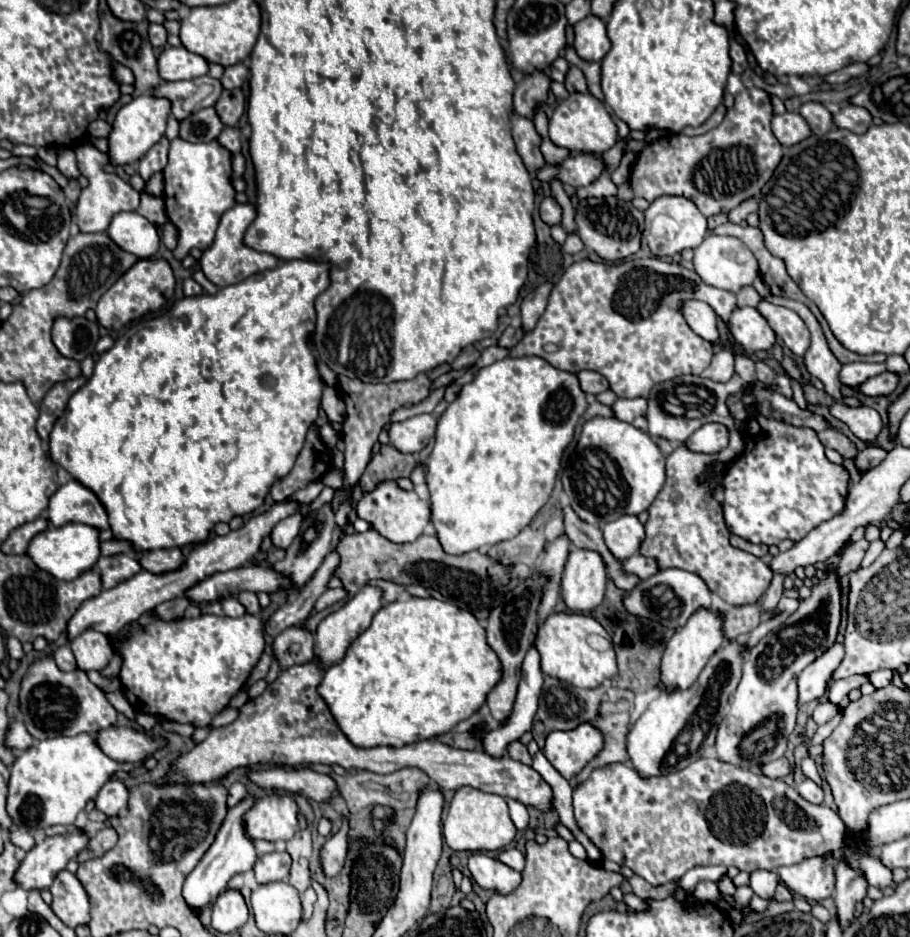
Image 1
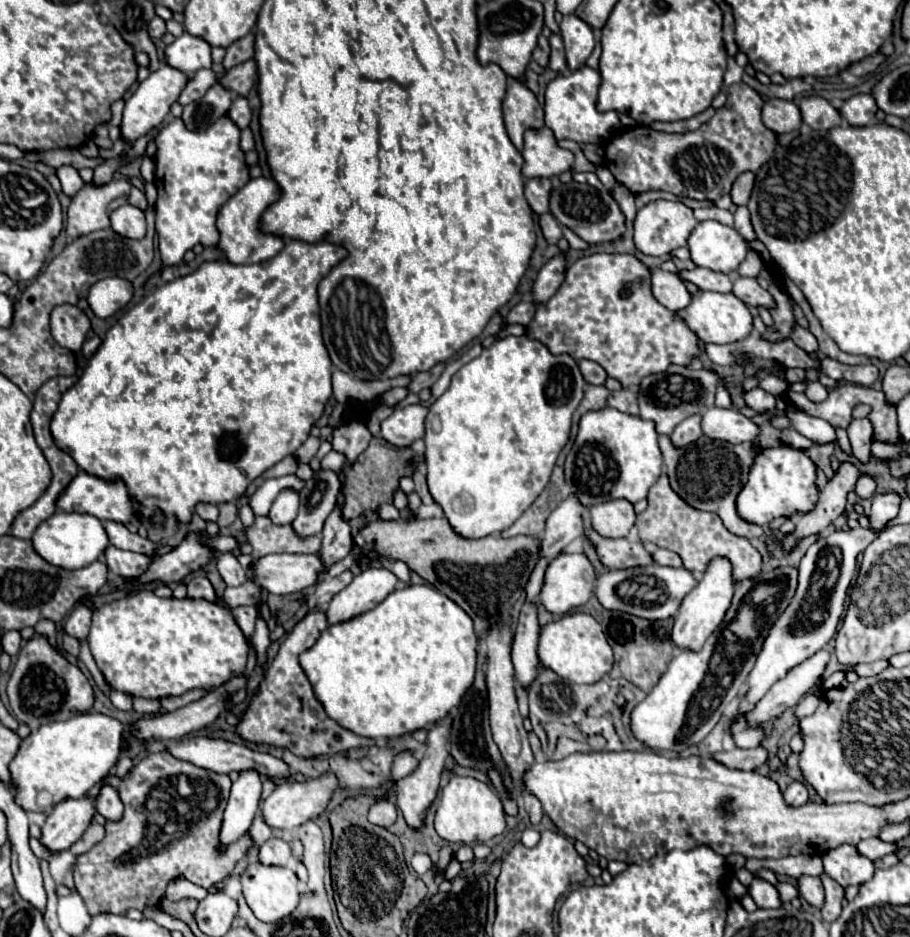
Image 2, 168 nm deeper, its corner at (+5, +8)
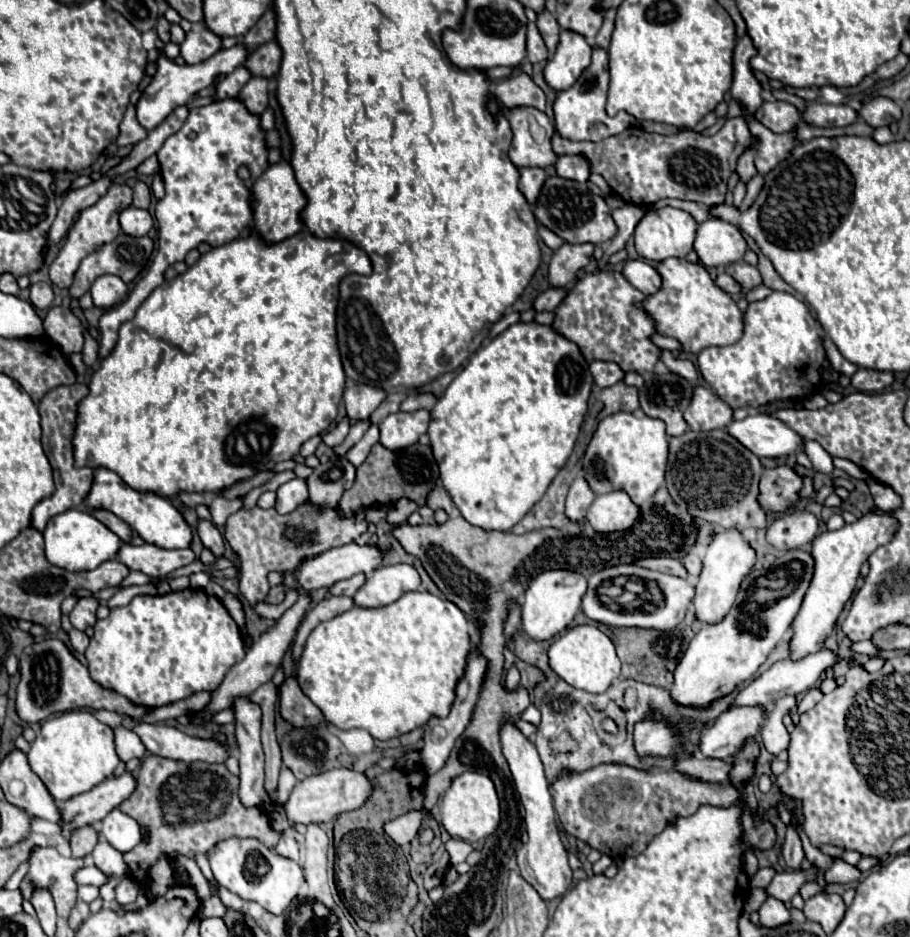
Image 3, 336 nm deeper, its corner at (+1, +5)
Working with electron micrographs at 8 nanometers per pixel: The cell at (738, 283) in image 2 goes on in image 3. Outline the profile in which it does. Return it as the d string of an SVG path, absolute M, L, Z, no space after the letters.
M745 261L729 265L725 271L743 287L743 293L749 293L751 289L763 285L763 279L761 279L761 273L757 271L757 267L747 265Z

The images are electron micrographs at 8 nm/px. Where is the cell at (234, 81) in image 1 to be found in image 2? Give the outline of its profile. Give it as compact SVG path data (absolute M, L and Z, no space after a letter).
M249 32L247 36L239 38L237 42L233 42L229 48L227 48L227 54L225 54L225 60L223 60L223 66L227 70L231 70L233 66L249 60L253 54L255 54L255 32Z

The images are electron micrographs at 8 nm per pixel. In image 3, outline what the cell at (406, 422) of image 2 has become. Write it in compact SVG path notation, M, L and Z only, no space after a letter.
M419 409L419 411L399 411L389 417L385 417L379 423L381 429L381 445L395 451L395 449L405 449L413 443L417 443L419 435L427 433L427 423L429 423L429 411Z

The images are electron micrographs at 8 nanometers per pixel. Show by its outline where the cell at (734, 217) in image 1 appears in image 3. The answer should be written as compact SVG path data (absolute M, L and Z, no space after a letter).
M747 149L741 157L739 157L739 163L737 163L737 175L743 183L749 183L755 175L757 175L757 169L755 169L755 163L753 163L753 151Z

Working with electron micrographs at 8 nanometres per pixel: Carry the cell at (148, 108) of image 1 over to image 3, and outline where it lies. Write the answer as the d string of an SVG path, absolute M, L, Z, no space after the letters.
M157 37L155 47L159 50L160 55L157 59L157 73L153 77L153 81L147 85L147 89L143 91L139 103L137 103L137 121L145 131L155 129L169 113L173 113L175 107L185 105L191 97L195 97L197 91L213 85L217 75L227 75L231 73L235 67L243 65L247 59L247 51L241 45L235 45L231 49L221 49L219 53L215 53L211 59L199 63L199 65L177 65L171 59L167 59L163 55L165 44Z

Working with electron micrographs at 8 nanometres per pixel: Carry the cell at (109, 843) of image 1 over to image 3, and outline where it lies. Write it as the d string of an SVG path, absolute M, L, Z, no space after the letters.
M81 827L71 835L71 849L73 857L85 857L89 855L97 845L99 833L93 827Z

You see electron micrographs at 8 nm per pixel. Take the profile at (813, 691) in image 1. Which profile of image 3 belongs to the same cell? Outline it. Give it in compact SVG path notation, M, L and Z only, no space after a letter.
M753 705L753 709L729 709L725 711L711 729L705 731L699 743L699 751L705 757L727 759L741 751L741 745L749 737L757 737L761 731L761 713L767 705Z

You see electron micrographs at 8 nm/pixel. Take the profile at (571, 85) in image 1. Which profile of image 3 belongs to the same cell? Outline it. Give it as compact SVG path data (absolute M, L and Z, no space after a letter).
M543 11L537 15L537 27L539 27L539 33L549 49L549 53L553 55L557 51L557 41L559 41L559 25L557 25L557 19L555 15L551 15L549 11Z

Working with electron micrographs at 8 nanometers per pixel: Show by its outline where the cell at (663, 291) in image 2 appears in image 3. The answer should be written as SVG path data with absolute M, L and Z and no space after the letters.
M627 261L623 275L645 295L657 293L657 289L661 289L661 277L657 277L657 269L645 261Z

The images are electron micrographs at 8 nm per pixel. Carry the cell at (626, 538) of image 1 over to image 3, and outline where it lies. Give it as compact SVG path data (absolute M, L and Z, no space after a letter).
M615 491L595 497L587 511L587 521L599 533L627 531L639 519L639 508L625 491Z

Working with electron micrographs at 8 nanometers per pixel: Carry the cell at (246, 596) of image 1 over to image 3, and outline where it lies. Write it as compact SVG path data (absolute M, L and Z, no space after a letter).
M199 521L197 531L199 531L199 537L201 537L203 545L205 545L217 559L221 559L221 557L225 555L225 541L223 541L221 533L217 531L217 527L215 527L211 521Z

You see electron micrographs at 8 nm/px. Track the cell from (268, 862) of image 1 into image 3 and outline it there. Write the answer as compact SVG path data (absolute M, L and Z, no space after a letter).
M287 833L287 835L283 835L283 837L281 837L281 841L277 843L275 851L277 851L279 855L287 857L287 859L299 861L299 845L297 845L297 841L293 839L293 835L291 835L291 833Z

